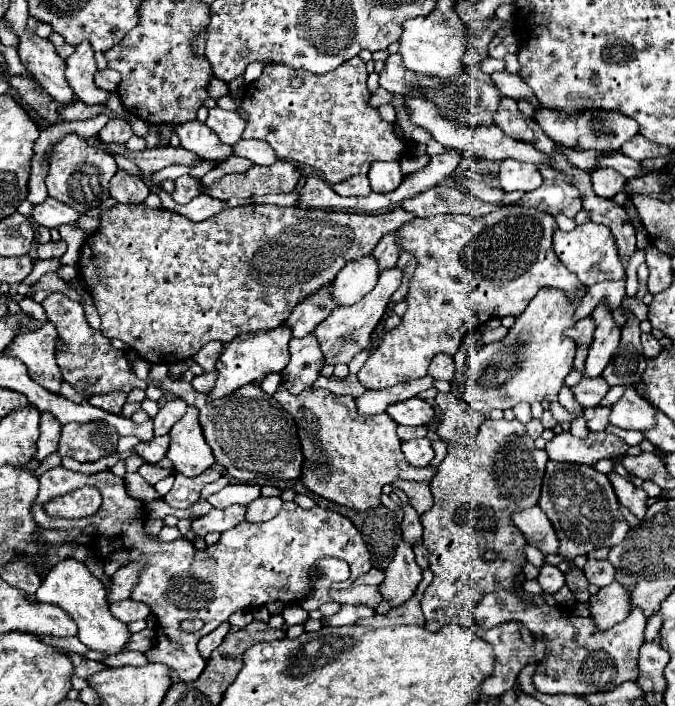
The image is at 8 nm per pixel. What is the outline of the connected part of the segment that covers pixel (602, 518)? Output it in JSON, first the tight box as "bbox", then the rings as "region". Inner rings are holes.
{"bbox":[539,461,629,561],"region":[[[547,461],[539,507],[555,527],[559,539],[559,555],[565,561],[573,561],[577,555],[585,555],[599,547],[613,547],[625,539],[629,531],[629,525],[619,511],[619,501],[613,485],[609,483],[609,477],[597,473],[589,465]]]}

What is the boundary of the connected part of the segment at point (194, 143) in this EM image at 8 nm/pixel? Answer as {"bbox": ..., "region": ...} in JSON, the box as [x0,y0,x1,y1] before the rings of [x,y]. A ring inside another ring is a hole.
{"bbox":[177,121,233,163],"region":[[[199,121],[179,125],[177,133],[181,137],[181,147],[197,153],[201,159],[223,163],[229,157],[233,157],[233,147],[221,143],[219,137]]]}

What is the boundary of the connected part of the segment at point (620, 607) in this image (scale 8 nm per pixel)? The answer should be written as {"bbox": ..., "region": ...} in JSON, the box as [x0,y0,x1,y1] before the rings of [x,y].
{"bbox":[589,581,631,629],"region":[[[613,581],[611,585],[603,587],[595,597],[591,597],[589,605],[595,625],[599,625],[599,629],[609,629],[629,615],[631,595],[623,583]]]}

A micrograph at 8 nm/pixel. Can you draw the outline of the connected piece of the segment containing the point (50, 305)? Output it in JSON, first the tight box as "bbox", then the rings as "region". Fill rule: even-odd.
{"bbox":[41,293,147,395],"region":[[[51,293],[41,305],[43,305],[45,313],[47,313],[47,319],[53,321],[53,325],[57,327],[59,337],[67,343],[65,353],[55,353],[65,381],[69,381],[73,387],[75,385],[85,385],[85,389],[89,389],[93,395],[109,393],[109,391],[115,391],[115,389],[131,391],[135,387],[139,387],[139,389],[147,387],[145,381],[139,381],[129,371],[129,365],[125,361],[125,351],[115,349],[111,345],[111,341],[101,331],[93,329],[87,323],[85,311],[83,311],[83,307],[79,303],[71,301],[63,293]]]}

